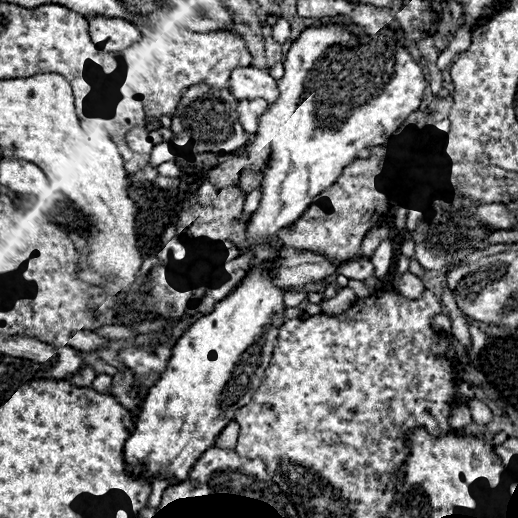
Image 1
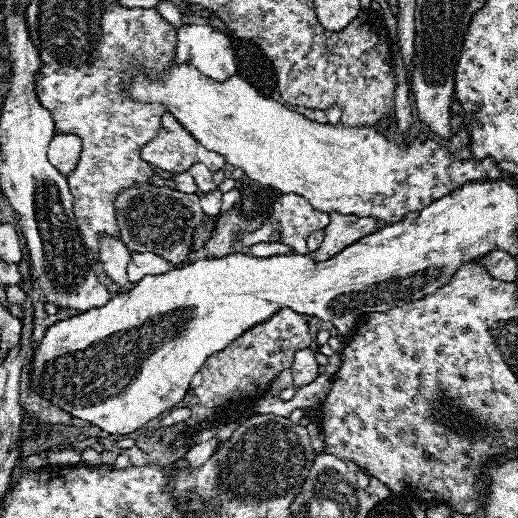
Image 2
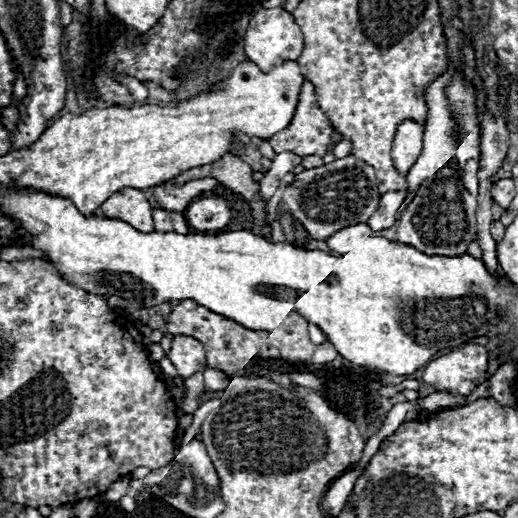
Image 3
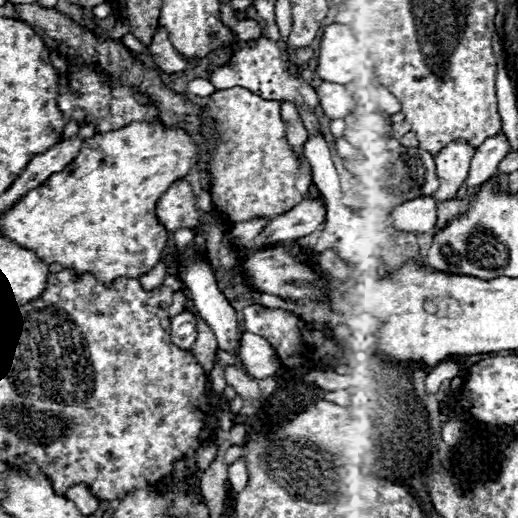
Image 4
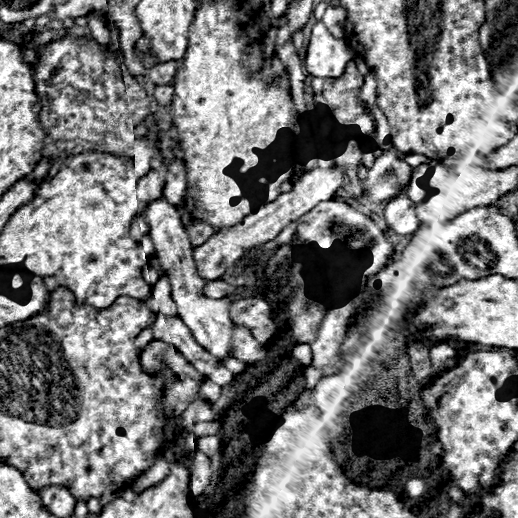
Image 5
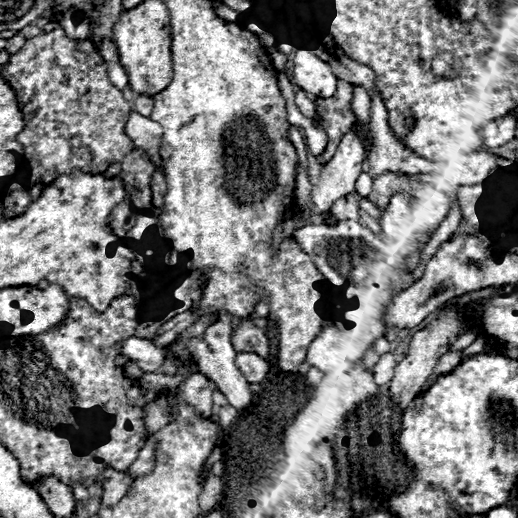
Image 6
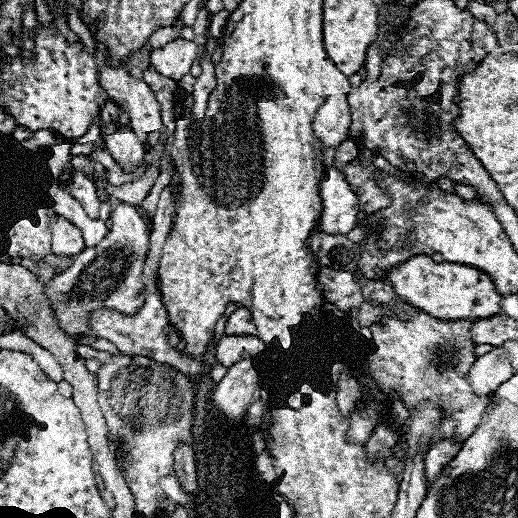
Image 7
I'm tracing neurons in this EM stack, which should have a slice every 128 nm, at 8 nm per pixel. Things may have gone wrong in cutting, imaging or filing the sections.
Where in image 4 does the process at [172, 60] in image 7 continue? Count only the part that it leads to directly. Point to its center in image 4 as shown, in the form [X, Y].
[339, 61]

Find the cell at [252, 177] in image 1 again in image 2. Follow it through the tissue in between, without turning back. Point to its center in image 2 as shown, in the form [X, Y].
[265, 250]

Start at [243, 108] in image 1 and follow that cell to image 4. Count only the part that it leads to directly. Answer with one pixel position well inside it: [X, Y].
[417, 216]

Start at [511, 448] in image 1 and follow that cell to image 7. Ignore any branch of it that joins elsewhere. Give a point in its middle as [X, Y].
[443, 451]

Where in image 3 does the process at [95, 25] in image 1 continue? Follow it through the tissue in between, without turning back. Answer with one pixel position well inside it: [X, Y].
[408, 146]

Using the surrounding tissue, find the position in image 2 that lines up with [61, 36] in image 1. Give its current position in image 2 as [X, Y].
[69, 97]

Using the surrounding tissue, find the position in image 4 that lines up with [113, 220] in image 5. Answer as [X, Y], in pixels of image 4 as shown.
[128, 203]

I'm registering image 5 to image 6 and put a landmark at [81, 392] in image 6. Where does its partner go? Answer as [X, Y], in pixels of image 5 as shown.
[83, 386]

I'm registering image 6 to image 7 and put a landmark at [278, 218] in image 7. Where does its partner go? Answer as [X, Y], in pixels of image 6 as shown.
[204, 232]

